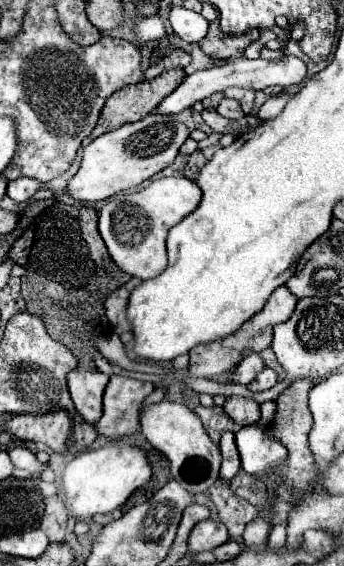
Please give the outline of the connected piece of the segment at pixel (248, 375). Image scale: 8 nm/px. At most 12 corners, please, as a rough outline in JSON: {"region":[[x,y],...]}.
{"region":[[256,352],[236,366],[230,380],[250,384],[264,370],[262,356]]}

